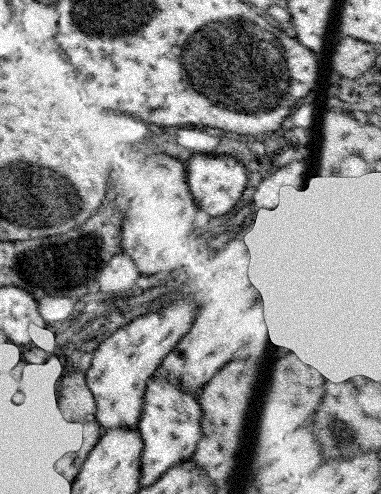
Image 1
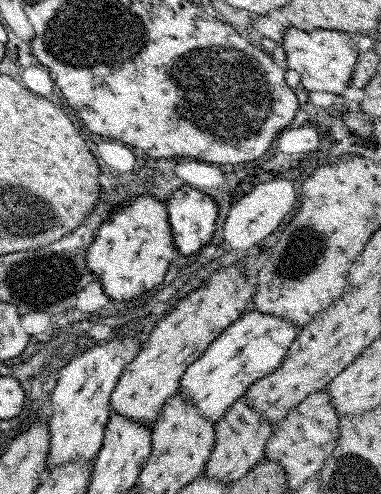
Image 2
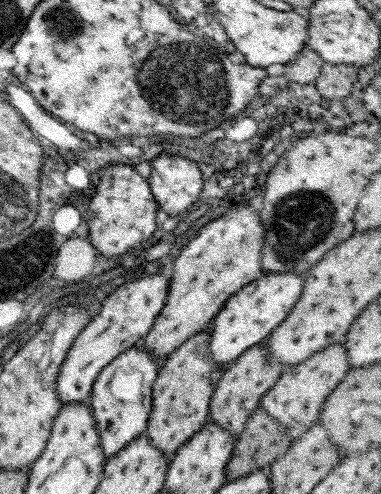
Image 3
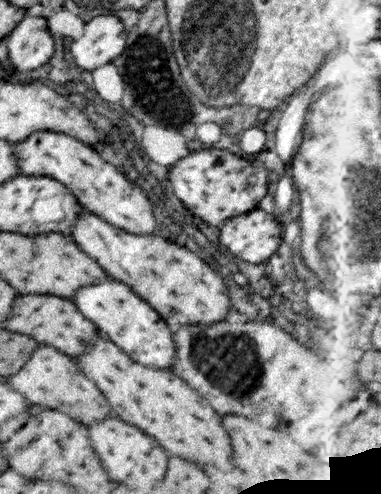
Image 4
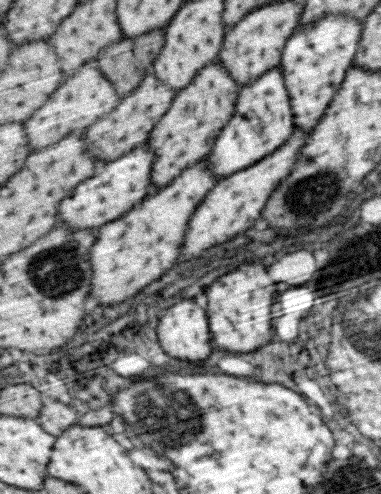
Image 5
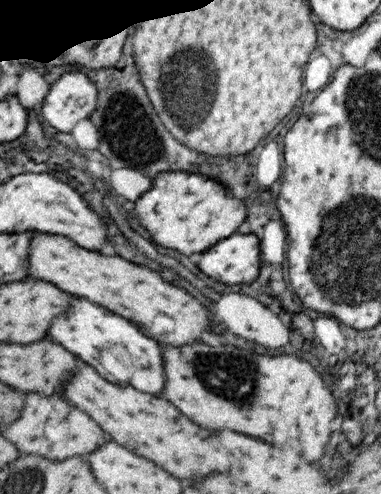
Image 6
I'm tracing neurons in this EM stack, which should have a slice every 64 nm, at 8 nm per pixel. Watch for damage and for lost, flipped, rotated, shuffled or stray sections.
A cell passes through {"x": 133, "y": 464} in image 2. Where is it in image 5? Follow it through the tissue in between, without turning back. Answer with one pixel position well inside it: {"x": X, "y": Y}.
{"x": 261, "y": 121}

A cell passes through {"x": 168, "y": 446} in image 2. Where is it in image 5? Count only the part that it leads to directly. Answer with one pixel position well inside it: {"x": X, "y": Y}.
{"x": 186, "y": 135}

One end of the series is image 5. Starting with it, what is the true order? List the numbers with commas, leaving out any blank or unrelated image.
5, 3, 4, 1, 6, 2

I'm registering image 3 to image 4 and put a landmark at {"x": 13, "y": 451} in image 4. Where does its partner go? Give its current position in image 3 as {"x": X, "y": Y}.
{"x": 362, "y": 451}

